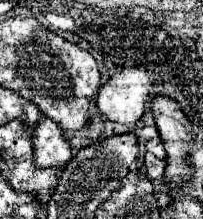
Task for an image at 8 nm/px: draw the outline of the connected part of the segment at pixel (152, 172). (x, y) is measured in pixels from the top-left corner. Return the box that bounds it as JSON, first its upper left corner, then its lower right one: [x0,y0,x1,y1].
[145,154,167,178]

